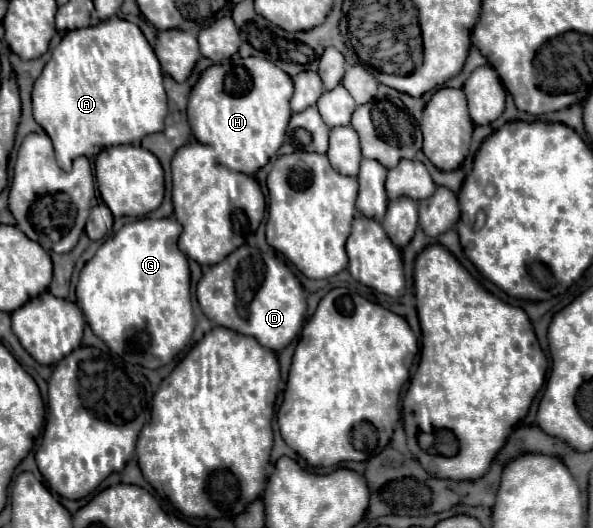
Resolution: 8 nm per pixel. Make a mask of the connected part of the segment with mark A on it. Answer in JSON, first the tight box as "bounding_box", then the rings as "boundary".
{"bounding_box":[31,17,167,169],"boundary":[[[117,17],[115,19],[107,19],[107,21],[99,21],[95,25],[89,25],[89,27],[81,27],[81,29],[69,31],[61,39],[61,43],[53,49],[51,59],[43,67],[43,73],[39,75],[39,79],[35,81],[31,99],[33,99],[33,117],[47,131],[47,135],[51,137],[53,147],[55,147],[55,159],[61,165],[61,169],[71,169],[73,159],[77,159],[81,155],[93,159],[93,157],[97,157],[97,153],[101,153],[103,149],[113,147],[113,145],[139,145],[145,135],[163,131],[163,119],[167,115],[167,93],[165,93],[165,87],[163,87],[163,71],[161,71],[161,65],[159,65],[159,61],[157,61],[157,57],[153,53],[153,47],[149,45],[149,41],[145,39],[143,31],[135,23],[131,23],[127,19],[117,19]]]}

